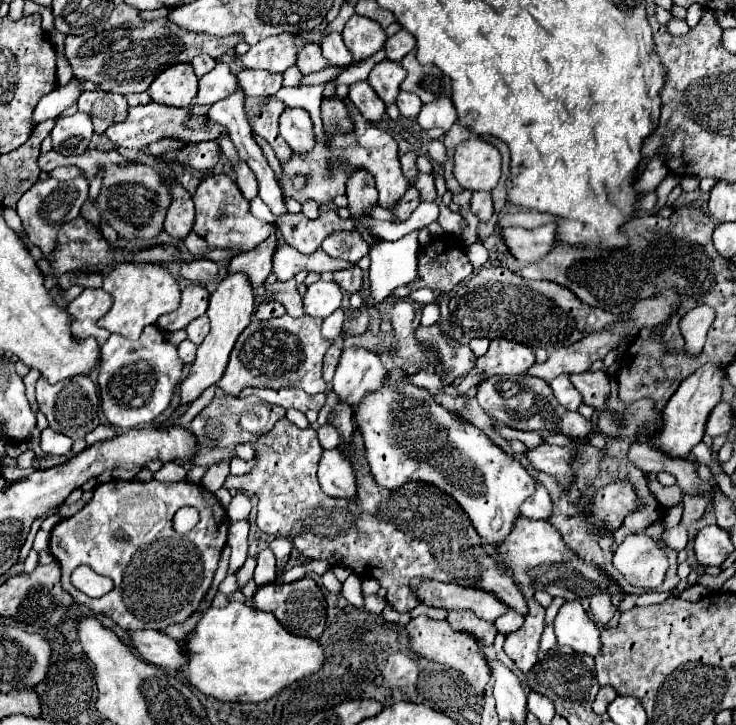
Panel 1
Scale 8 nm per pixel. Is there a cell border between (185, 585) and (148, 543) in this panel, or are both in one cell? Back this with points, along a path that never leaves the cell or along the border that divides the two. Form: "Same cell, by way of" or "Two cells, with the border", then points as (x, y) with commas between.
Same cell, by way of (159, 571)

